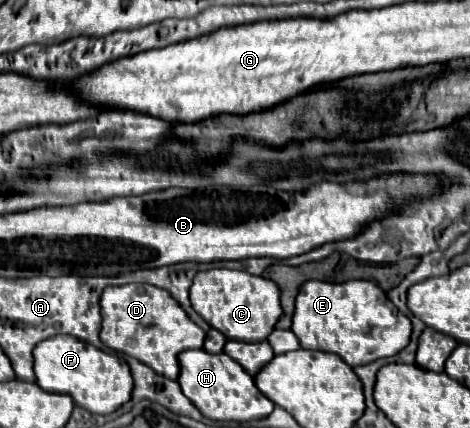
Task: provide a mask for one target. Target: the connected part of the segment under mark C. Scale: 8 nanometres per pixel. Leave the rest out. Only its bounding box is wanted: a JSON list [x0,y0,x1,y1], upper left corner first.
[190,268,282,342]

